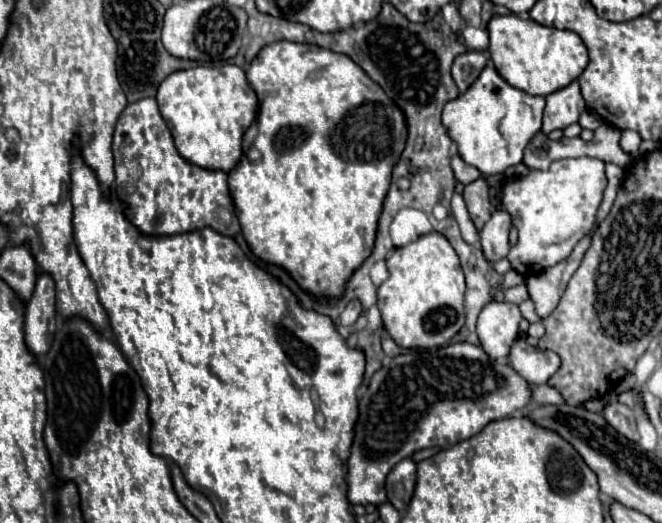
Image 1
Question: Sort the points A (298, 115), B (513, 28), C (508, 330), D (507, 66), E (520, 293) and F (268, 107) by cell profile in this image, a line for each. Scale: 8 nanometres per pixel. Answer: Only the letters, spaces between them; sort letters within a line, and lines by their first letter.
A F
B D
C
E

